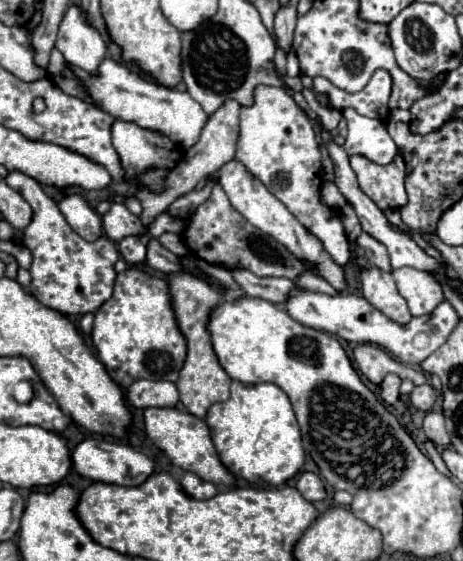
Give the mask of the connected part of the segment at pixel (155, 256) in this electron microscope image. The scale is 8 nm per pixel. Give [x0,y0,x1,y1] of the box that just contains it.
[146,240,182,272]

